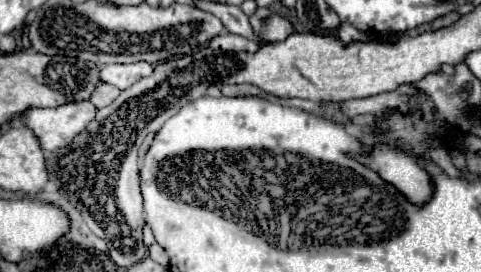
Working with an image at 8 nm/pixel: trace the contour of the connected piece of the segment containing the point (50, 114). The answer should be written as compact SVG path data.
M77 101L61 107L33 107L33 111L25 111L17 121L37 135L43 151L55 151L69 145L73 135L83 131L95 117L95 111L89 101Z

